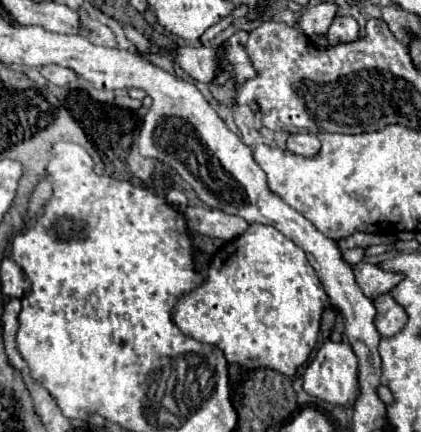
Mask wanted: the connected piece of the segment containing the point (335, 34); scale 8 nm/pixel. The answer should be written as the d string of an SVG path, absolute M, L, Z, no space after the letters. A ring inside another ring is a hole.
M336 16L328 28L328 44L340 44L340 42L352 42L358 38L358 24L352 16Z

